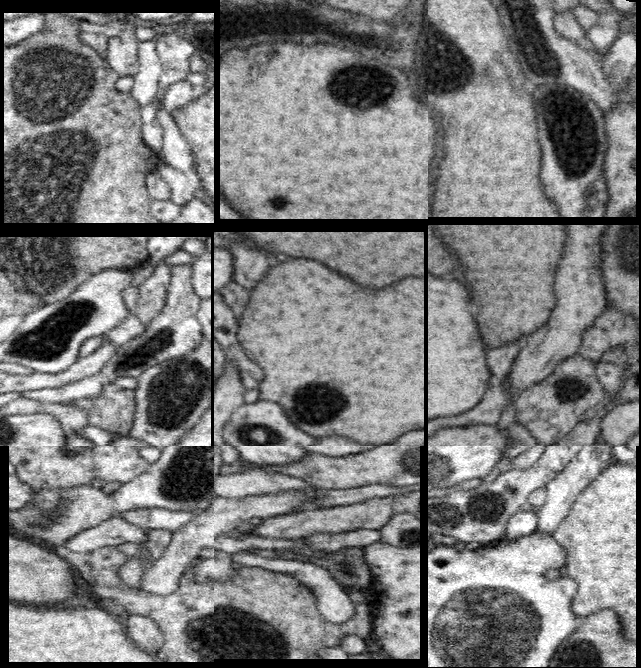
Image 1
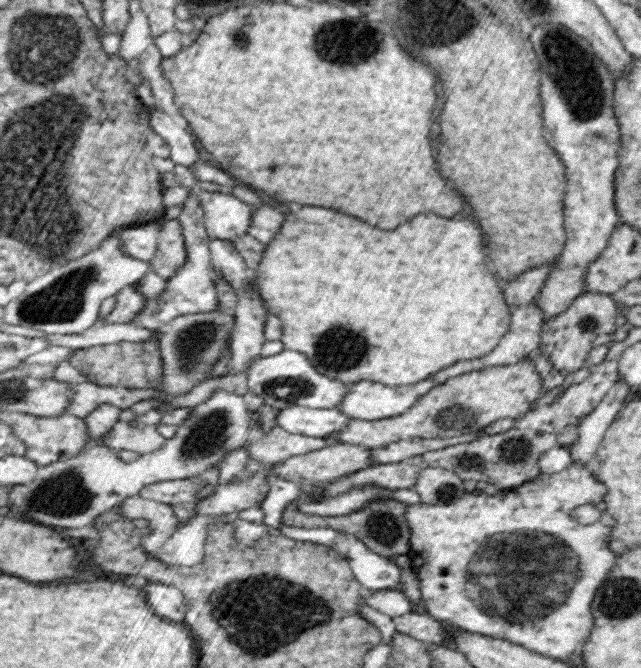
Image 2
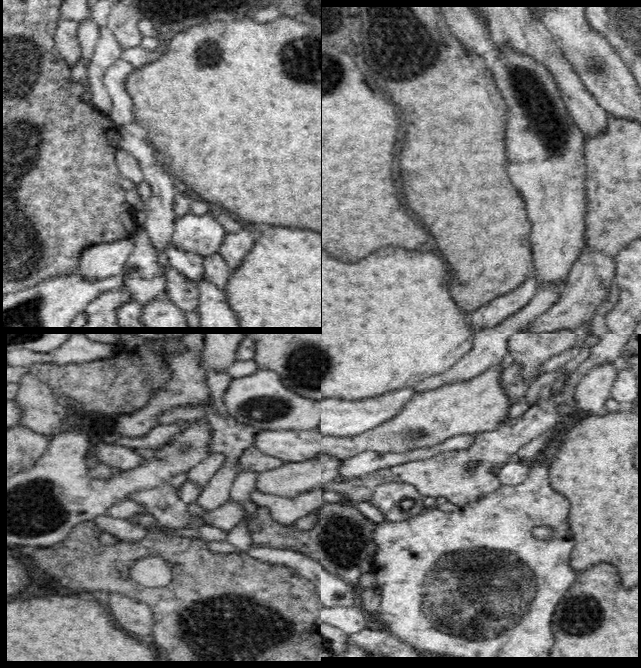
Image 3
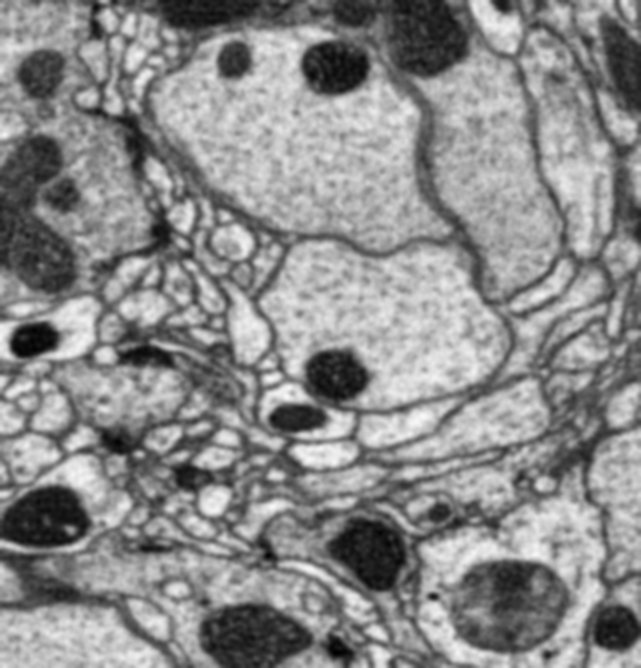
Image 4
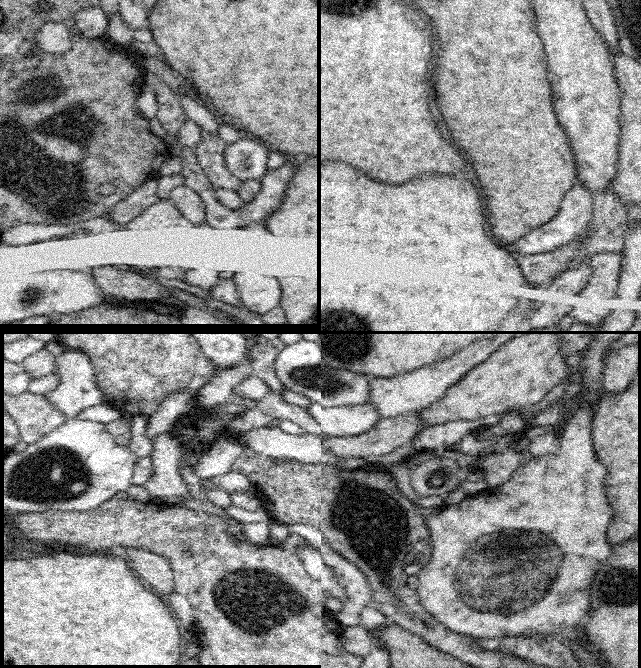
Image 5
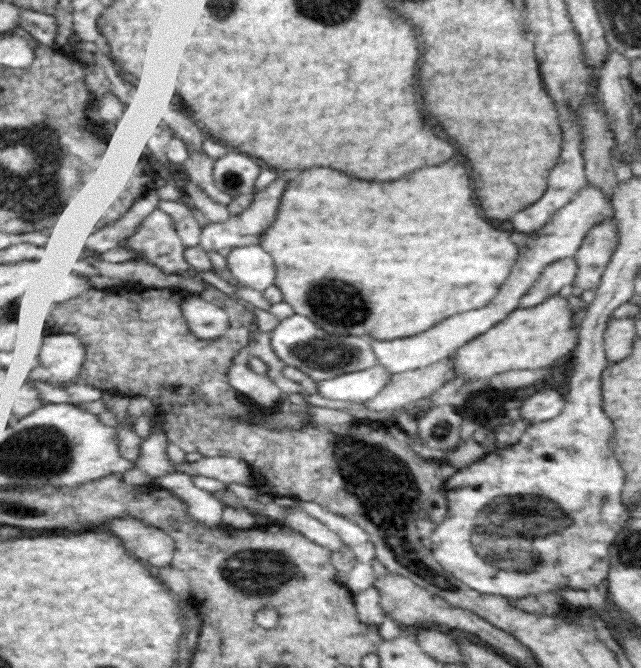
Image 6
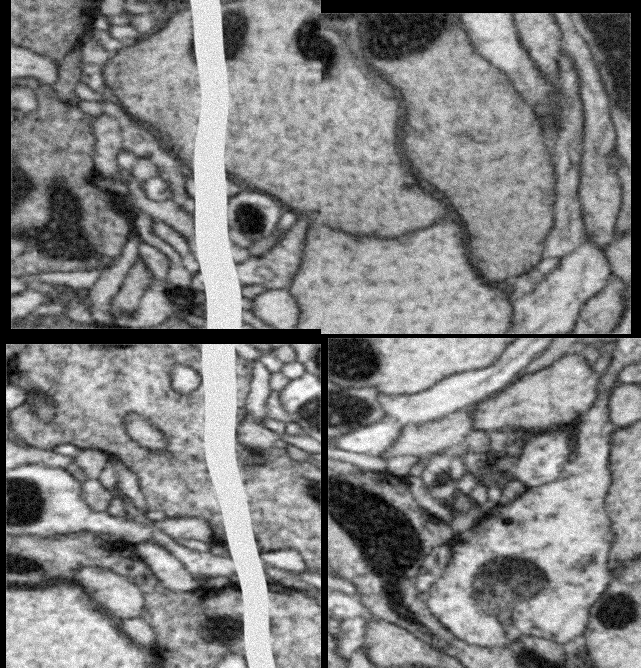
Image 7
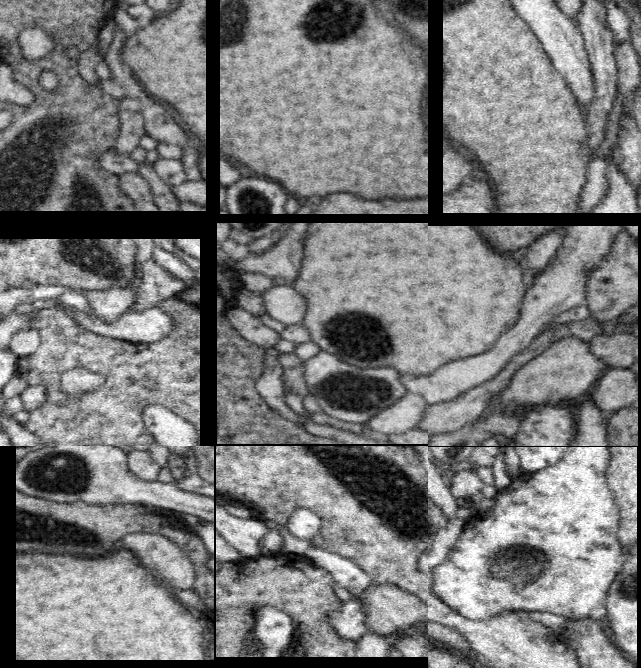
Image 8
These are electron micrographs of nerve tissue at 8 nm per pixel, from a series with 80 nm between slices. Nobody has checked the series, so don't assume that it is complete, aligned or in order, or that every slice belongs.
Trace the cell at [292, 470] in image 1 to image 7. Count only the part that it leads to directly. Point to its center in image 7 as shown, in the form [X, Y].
[551, 398]

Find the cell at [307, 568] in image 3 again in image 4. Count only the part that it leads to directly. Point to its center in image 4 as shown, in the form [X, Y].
[358, 606]

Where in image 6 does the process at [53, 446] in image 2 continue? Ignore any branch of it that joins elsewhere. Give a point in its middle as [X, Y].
[24, 399]

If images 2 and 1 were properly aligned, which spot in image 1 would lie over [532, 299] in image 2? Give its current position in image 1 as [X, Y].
[518, 359]

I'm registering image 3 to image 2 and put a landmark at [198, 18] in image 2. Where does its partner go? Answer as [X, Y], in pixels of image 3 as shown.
[167, 37]

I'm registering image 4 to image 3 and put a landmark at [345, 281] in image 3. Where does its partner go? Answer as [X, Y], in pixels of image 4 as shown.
[373, 277]

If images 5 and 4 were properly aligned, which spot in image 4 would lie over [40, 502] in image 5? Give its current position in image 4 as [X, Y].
[33, 543]

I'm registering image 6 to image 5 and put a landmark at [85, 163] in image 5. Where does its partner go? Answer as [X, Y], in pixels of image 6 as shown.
[48, 171]

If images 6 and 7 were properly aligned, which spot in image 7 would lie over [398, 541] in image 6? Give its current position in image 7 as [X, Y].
[396, 594]

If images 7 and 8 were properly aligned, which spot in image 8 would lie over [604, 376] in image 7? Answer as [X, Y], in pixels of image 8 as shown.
[596, 359]

